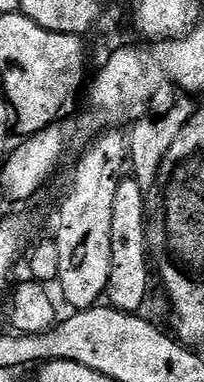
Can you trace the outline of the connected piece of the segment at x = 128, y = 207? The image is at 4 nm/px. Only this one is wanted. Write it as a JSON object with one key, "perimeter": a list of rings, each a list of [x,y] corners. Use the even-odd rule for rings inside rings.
{"perimeter":[[[122,178],[116,186],[116,202],[112,202],[112,274],[105,299],[109,307],[135,314],[143,311],[150,296],[150,276],[152,280],[152,252],[146,249],[146,196],[137,180]]]}

